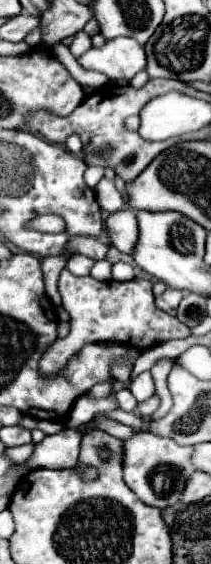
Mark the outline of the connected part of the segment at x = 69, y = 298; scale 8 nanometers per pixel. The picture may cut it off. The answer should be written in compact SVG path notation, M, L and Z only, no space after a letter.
M63 269L61 277L59 277L59 293L63 299L63 309L69 313L69 323L71 323L71 333L65 338L56 340L43 353L41 359L41 373L43 375L53 375L57 369L61 369L61 365L67 363L69 355L75 355L83 345L87 343L99 343L99 341L121 341L125 345L133 345L137 349L149 349L151 345L169 341L169 339L177 339L177 337L187 337L189 335L189 327L179 323L179 319L169 317L165 311L161 311L155 305L153 293L151 293L153 283L145 281L145 279L133 279L133 281L97 281L93 277L75 277L71 275L67 269Z

